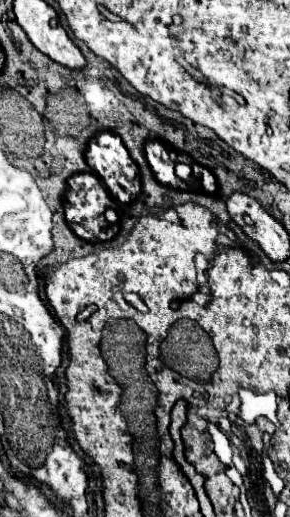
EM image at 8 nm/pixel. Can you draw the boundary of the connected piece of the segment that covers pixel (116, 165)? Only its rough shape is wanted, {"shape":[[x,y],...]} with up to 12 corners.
{"shape":[[101,131],[87,163],[123,205],[141,195],[141,175],[123,141]]}

